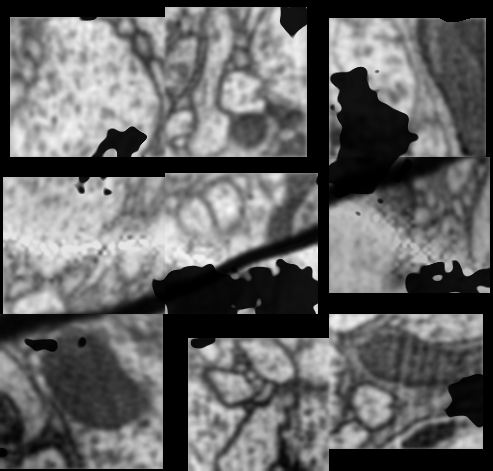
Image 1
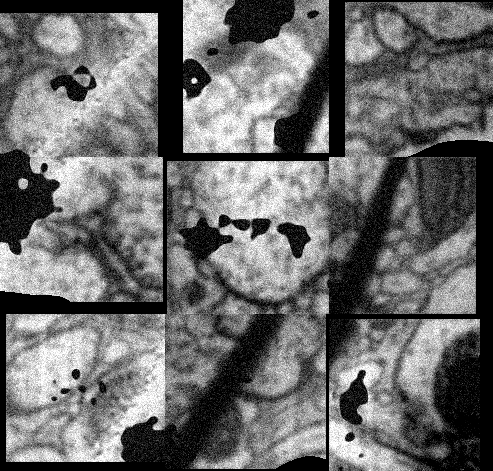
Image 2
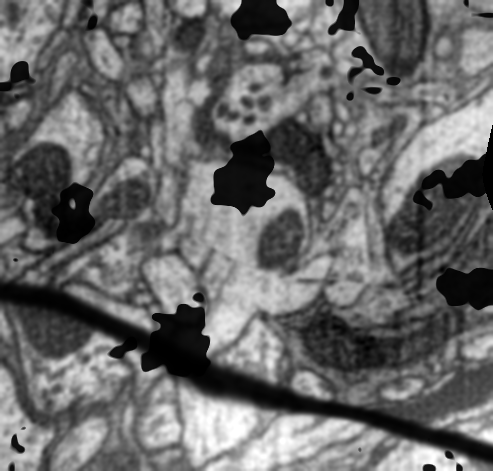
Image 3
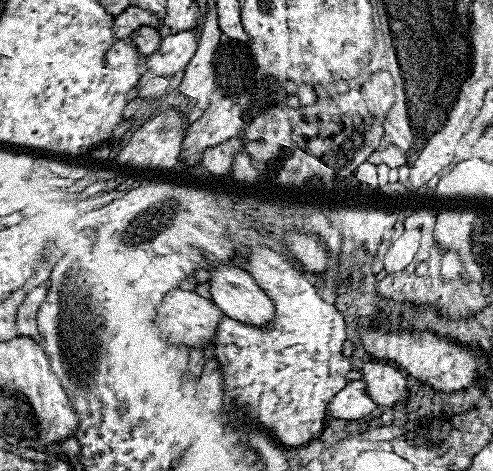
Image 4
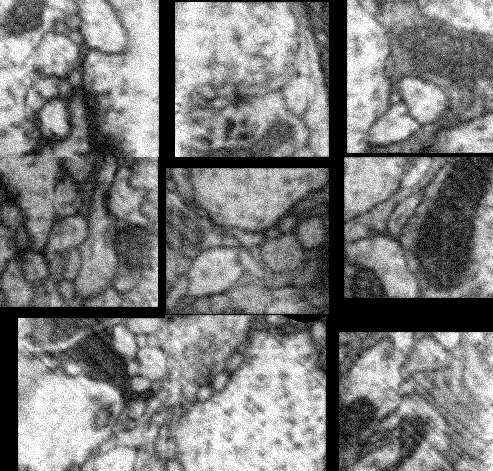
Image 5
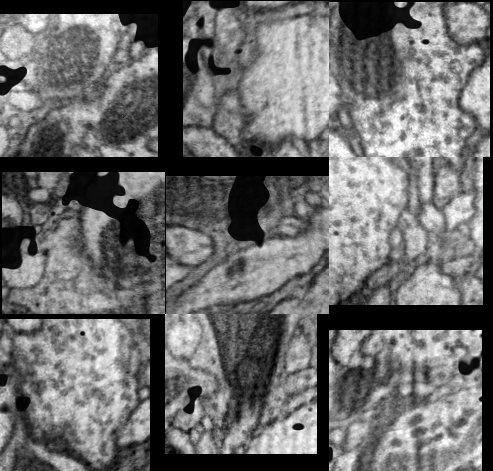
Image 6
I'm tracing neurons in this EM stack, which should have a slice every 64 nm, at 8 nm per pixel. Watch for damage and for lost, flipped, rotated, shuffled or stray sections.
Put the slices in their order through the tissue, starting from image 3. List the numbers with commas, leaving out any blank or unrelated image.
3, 1, 6, 5, 4, 2

